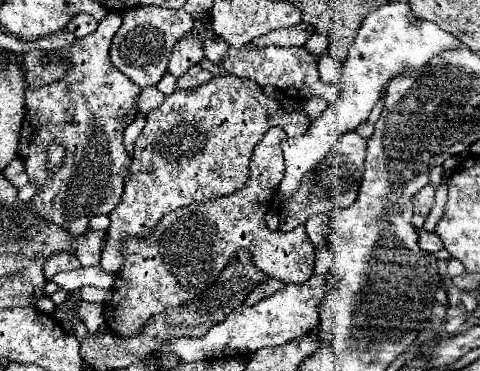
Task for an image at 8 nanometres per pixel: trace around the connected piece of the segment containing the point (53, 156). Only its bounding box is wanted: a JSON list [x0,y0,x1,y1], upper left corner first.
[47,144,65,172]

